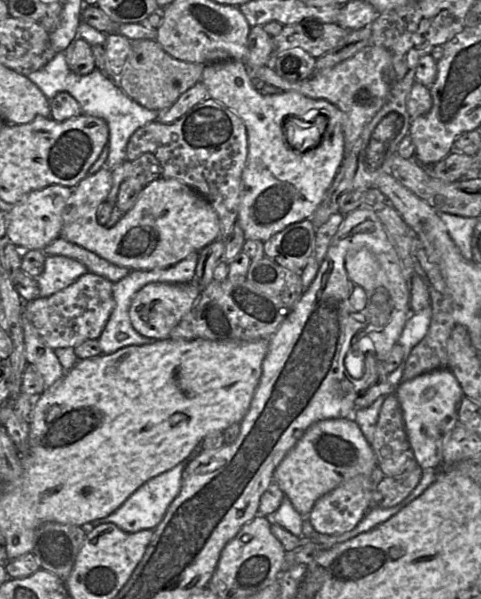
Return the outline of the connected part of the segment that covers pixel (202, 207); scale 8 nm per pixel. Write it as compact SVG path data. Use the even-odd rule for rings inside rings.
M104 166L94 175L87 175L73 188L72 195L62 214L63 225L60 238L74 243L119 267L148 271L173 266L190 254L199 253L204 247L219 239L220 220L210 202L186 184L162 176L142 189L133 208L123 214L113 227L108 229L100 225L97 221L97 212L100 205L106 201L112 184L112 171Z

